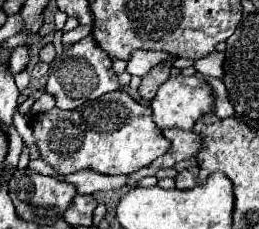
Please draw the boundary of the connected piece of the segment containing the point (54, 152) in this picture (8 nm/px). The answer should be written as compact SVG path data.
M113 91L95 101L85 101L73 111L53 107L51 111L35 115L31 127L41 159L59 175L81 169L93 169L103 175L129 175L147 167L169 149L169 141L161 137L161 129L153 125L151 109L139 105L125 91Z

